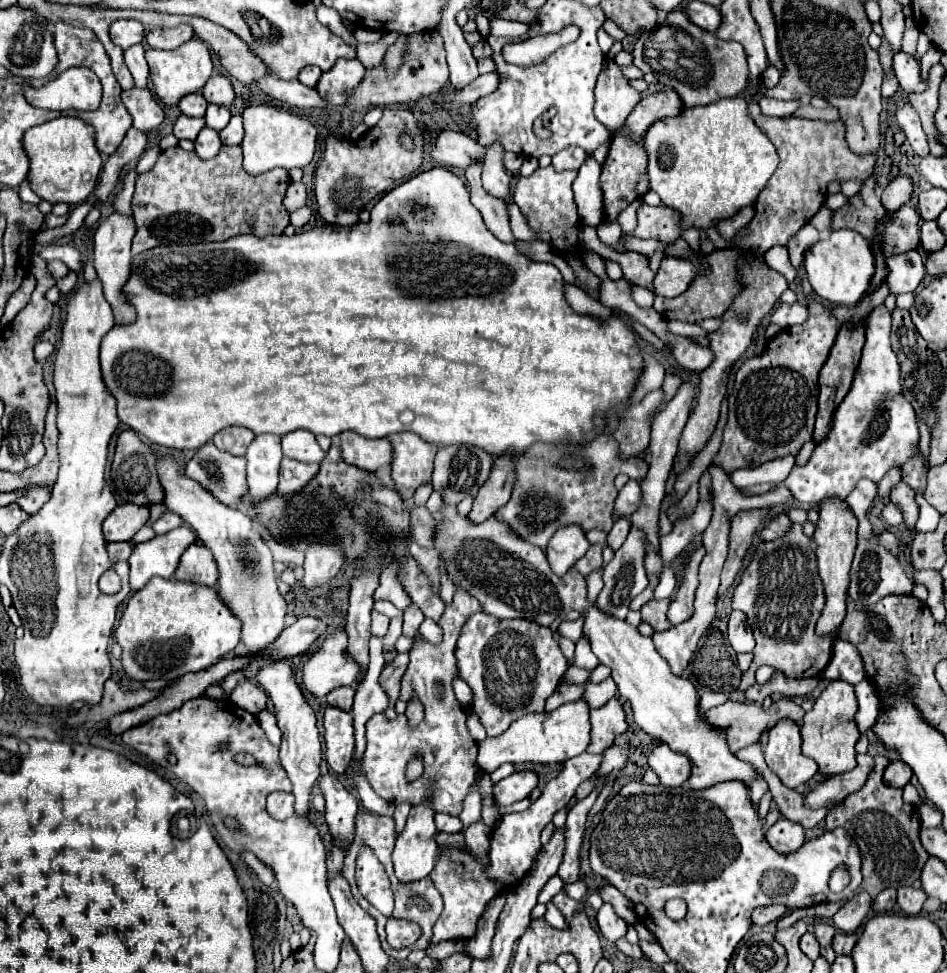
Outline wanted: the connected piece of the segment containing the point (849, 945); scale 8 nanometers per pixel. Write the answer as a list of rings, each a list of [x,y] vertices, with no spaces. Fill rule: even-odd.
[[[837,932],[837,934],[833,936],[833,948],[835,948],[837,954],[851,954],[855,942],[857,942],[857,936],[855,936],[855,934]]]

